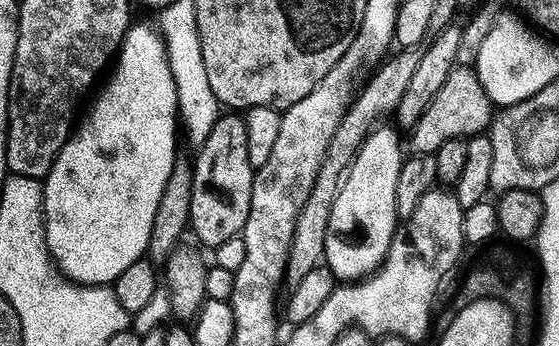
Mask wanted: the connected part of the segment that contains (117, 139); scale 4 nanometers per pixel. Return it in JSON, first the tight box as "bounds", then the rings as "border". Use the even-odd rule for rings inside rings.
{"bounds":[43,23,179,286],"border":[[[134,23],[125,33],[112,72],[113,77],[98,94],[93,109],[78,128],[76,125],[72,129],[69,141],[63,150],[59,150],[48,176],[43,180],[45,241],[49,244],[49,255],[68,279],[94,286],[112,285],[117,276],[131,266],[131,262],[146,255],[155,210],[159,210],[159,198],[163,198],[167,178],[171,176],[174,162],[179,159],[177,91],[164,39],[160,35],[157,37],[155,29]]]}

